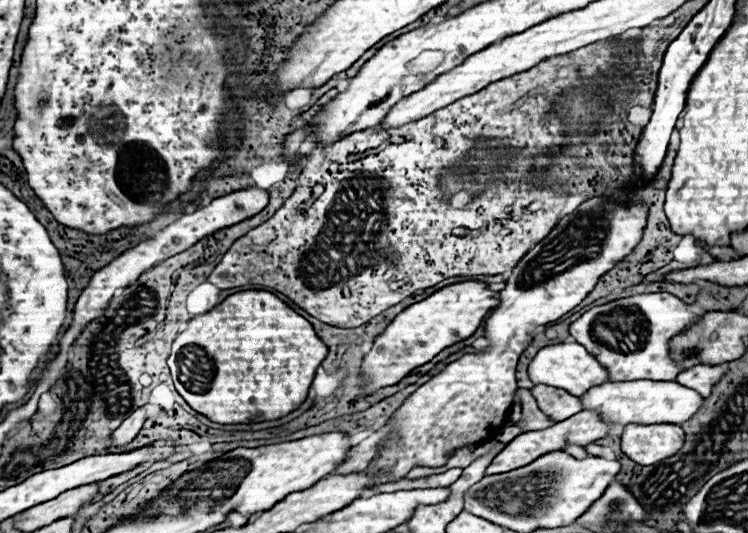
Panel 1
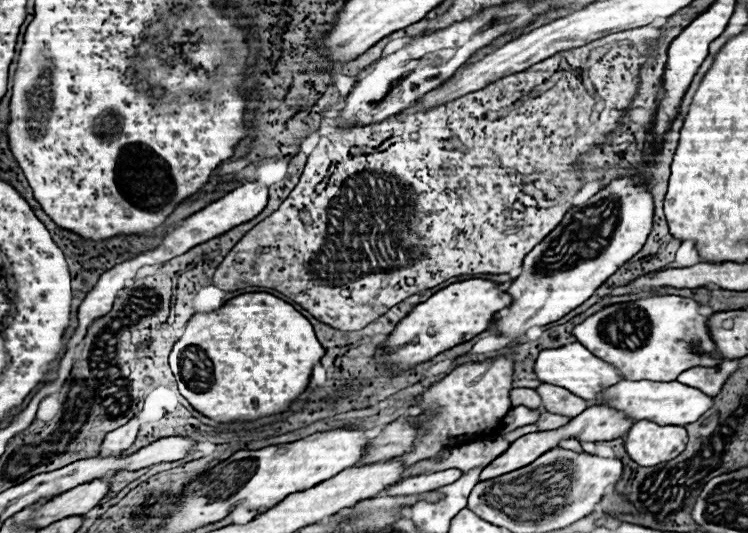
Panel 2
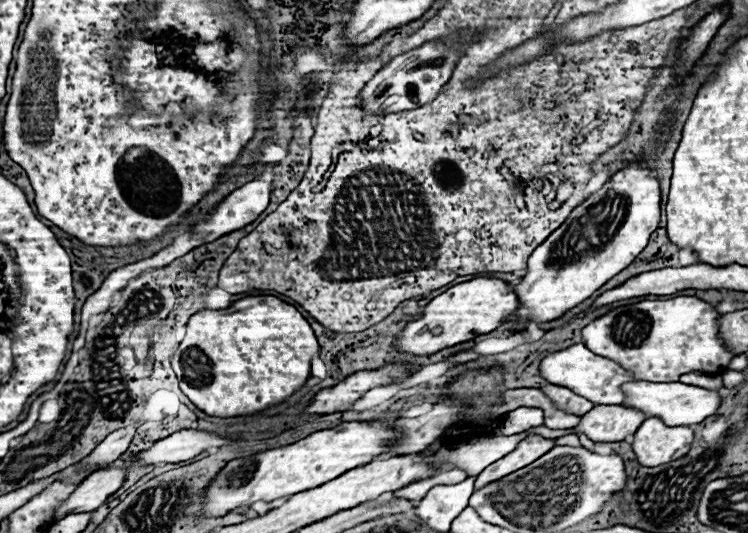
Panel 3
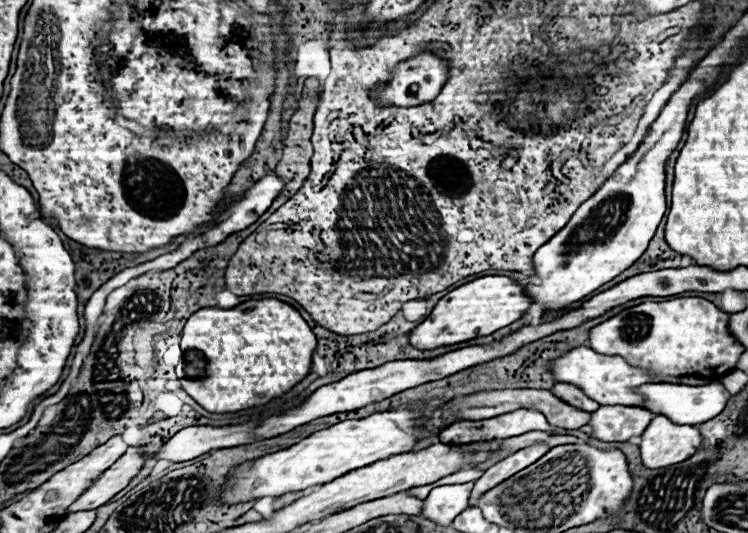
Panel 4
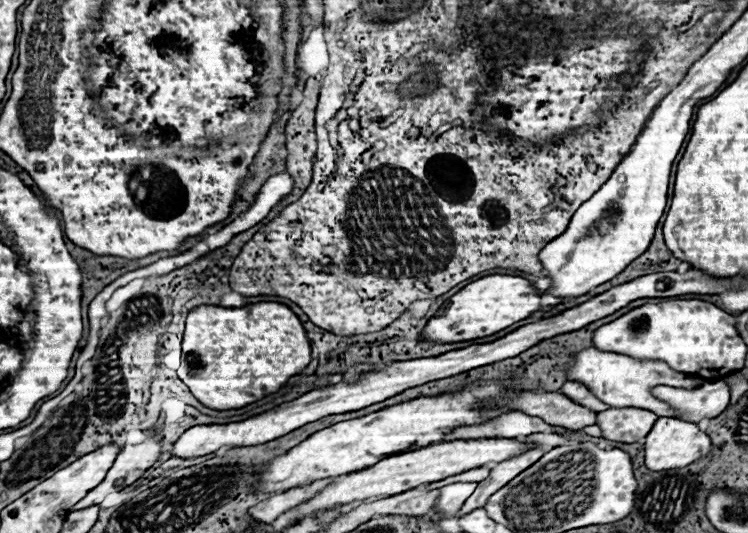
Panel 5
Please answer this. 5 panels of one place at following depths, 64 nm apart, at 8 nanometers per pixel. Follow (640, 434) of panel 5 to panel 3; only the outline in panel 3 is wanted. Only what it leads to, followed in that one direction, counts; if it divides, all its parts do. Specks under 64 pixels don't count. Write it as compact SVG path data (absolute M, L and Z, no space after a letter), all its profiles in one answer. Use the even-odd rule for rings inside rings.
M594 406L572 432L582 432L594 442L622 442L634 436L646 418L644 412L626 406Z

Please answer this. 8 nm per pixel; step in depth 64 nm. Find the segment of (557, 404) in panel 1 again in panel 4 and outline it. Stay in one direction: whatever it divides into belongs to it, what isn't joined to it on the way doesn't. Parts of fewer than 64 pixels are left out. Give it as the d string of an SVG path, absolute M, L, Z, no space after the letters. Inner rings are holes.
M558 382L550 392L558 394L560 398L564 398L564 402L568 402L568 404L580 408L580 410L592 412L592 410L598 410L598 408L600 408L600 404L594 402L592 398L588 398L578 386L570 386L570 384L560 384L560 382Z

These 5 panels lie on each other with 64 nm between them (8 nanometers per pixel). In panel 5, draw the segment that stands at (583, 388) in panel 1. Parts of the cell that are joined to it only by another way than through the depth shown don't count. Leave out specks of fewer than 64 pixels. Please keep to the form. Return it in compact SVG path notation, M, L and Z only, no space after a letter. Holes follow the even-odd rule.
M588 348L576 354L576 362L568 370L568 378L576 382L584 382L590 386L590 390L604 402L614 406L636 406L642 410L650 410L656 416L668 416L678 418L676 410L670 408L666 402L652 396L654 386L672 386L672 388L700 388L706 380L694 374L684 374L672 370L662 360L636 360L626 354L614 354L614 352L602 352L596 348Z

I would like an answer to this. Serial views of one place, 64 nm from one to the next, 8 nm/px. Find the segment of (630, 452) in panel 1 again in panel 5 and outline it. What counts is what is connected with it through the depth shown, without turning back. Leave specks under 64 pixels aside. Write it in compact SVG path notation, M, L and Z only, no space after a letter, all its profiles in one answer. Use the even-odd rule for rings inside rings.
M658 418L654 428L650 430L650 434L646 436L646 466L654 472L662 472L662 470L678 470L684 468L688 464L694 464L702 458L706 458L712 452L712 440L708 434L704 434L702 430L698 430L696 424L692 422L684 422L678 418Z

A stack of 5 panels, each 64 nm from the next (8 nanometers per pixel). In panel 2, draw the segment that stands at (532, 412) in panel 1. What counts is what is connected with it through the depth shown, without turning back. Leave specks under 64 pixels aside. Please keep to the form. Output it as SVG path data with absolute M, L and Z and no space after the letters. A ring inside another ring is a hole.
M514 388L510 390L510 402L512 402L512 408L516 406L526 406L526 408L542 408L542 400L538 396L538 392L534 388ZM544 410L544 412L540 414L536 426L540 426L540 430L556 430L556 428L568 424L570 420L572 420L572 418L568 418L568 416L560 416L560 414L552 414L552 412Z

